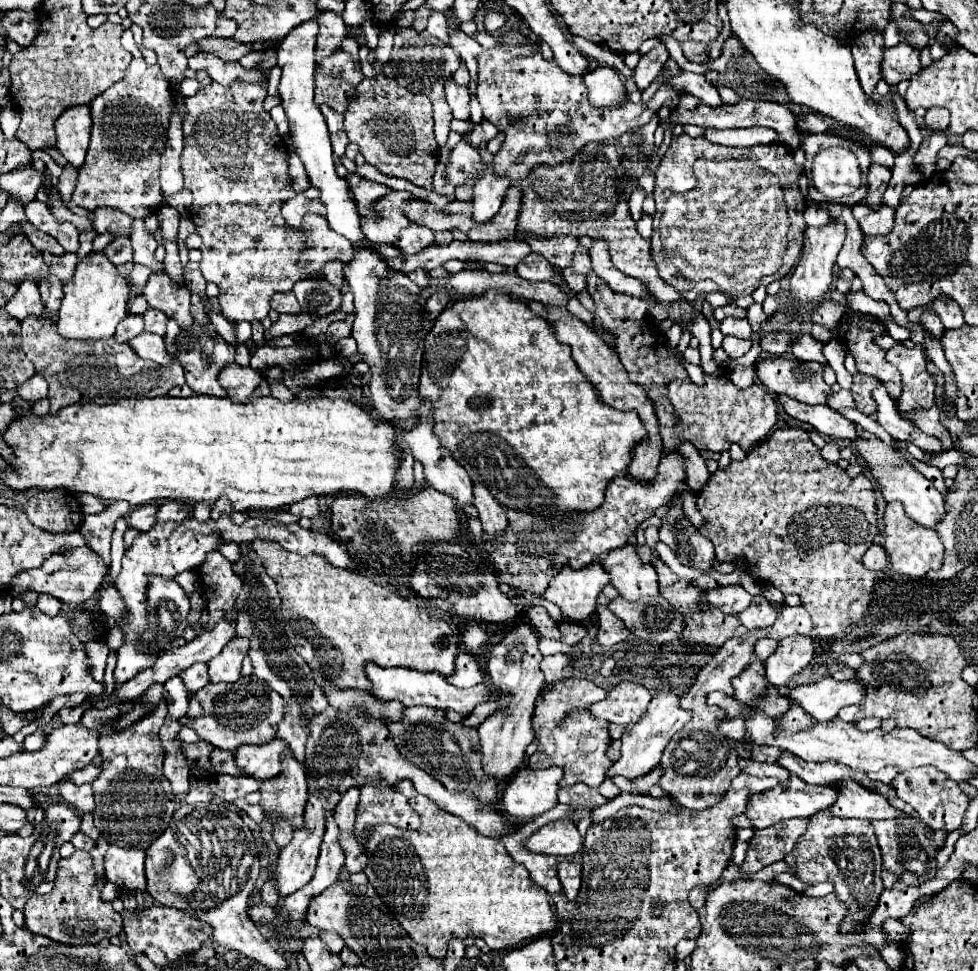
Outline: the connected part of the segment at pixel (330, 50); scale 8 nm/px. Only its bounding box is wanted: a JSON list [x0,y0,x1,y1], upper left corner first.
[316,12,348,58]

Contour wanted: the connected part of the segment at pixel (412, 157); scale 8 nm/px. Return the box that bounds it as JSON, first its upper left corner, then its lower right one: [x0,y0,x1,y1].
[344,27,438,190]

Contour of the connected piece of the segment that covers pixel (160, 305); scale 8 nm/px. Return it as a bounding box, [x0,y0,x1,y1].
[142,272,194,328]

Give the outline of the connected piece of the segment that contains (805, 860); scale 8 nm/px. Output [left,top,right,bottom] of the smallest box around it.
[784,810,884,936]

